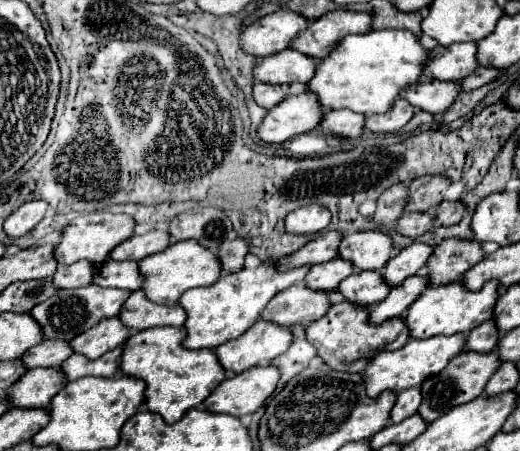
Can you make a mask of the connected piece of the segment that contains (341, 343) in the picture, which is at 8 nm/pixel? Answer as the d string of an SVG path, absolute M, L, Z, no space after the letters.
M334 298L334 304L328 314L306 328L306 338L330 368L342 370L356 362L356 372L362 372L374 354L382 350L402 348L410 340L410 332L404 324L404 318L396 316L382 324L370 324L368 308L356 308L356 304L348 304L348 300L344 298Z

